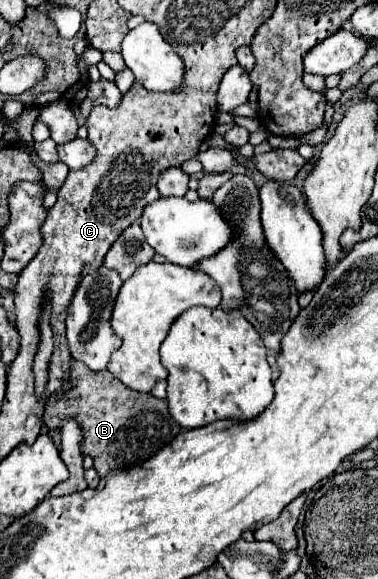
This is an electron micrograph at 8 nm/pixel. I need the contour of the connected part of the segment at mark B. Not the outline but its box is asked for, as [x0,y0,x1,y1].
[43,360,181,478]

